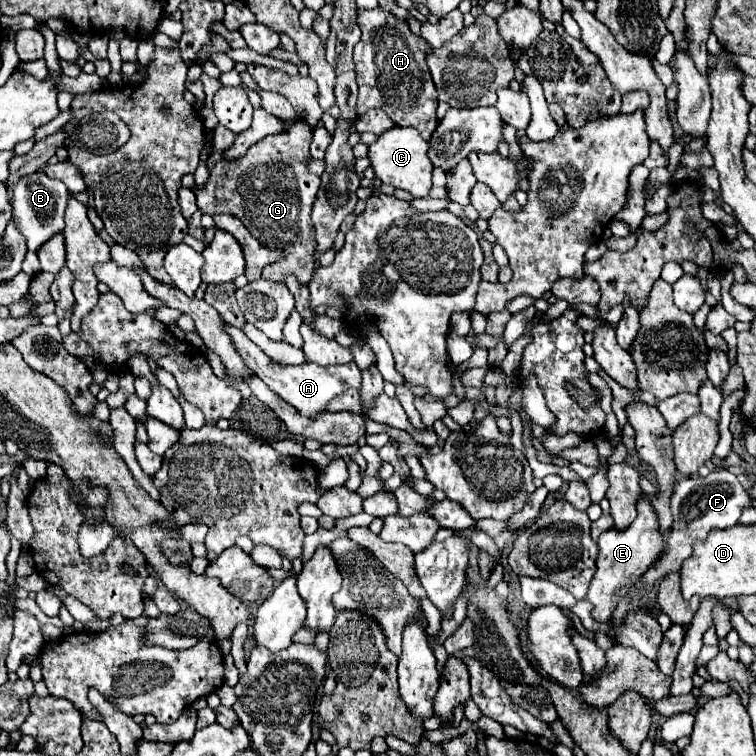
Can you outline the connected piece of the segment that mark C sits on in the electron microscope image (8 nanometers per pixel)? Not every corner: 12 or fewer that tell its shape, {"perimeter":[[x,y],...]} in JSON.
{"perimeter":[[395,126],[369,146],[383,184],[429,196],[433,164],[417,130]]}

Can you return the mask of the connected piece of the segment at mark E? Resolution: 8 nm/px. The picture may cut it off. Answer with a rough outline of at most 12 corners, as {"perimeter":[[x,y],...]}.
{"perimeter":[[641,496],[627,530],[599,536],[587,592],[593,620],[611,620],[621,596],[663,550]]}

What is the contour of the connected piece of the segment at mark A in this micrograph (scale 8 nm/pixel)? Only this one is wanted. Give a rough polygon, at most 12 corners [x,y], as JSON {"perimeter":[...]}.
{"perimeter":[[241,328],[237,352],[275,394],[315,418],[361,386],[355,364],[277,366]]}

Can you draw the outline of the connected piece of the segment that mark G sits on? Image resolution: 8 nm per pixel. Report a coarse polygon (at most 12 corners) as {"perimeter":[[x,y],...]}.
{"perimeter":[[281,120],[197,192],[285,258],[265,278],[315,274],[319,176],[311,128]]}

